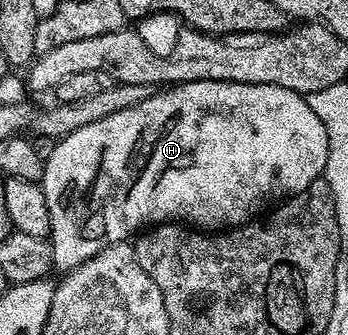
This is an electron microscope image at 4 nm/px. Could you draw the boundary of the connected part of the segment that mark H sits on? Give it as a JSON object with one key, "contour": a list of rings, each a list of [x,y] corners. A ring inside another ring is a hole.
{"contour":[[[185,81],[182,85],[154,92],[149,99],[145,99],[137,107],[117,111],[105,119],[97,119],[97,123],[87,124],[86,127],[77,127],[77,131],[67,133],[56,140],[53,155],[49,155],[49,159],[43,163],[41,182],[45,203],[49,203],[51,220],[49,244],[52,266],[56,270],[63,269],[62,271],[76,269],[78,265],[93,259],[93,255],[97,255],[105,247],[126,242],[132,235],[138,234],[140,230],[152,223],[171,223],[178,219],[203,231],[223,231],[228,227],[254,222],[260,216],[258,213],[262,209],[270,210],[276,203],[282,203],[288,197],[295,197],[315,181],[320,180],[326,174],[330,150],[327,128],[317,115],[317,111],[313,111],[310,100],[304,94],[289,91],[285,87],[250,85],[236,81]]]}

